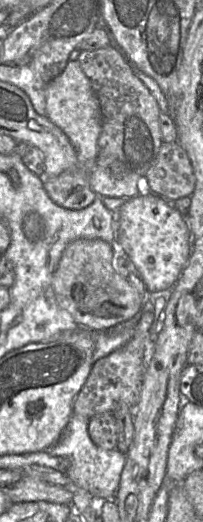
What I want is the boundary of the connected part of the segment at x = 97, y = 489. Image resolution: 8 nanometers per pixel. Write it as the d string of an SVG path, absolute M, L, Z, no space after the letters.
M73 414L61 439L48 451L56 457L67 457L71 465L66 472L72 487L83 488L96 501L114 499L119 487L121 473L126 461L126 454L118 449L104 450L96 446L88 433L89 420L81 415Z

